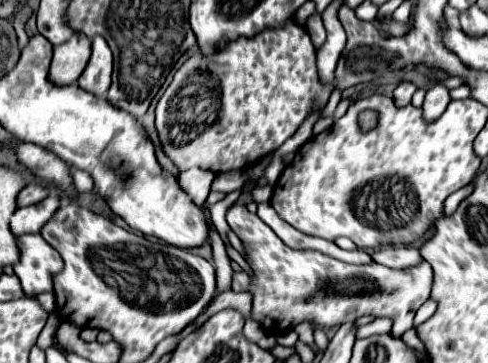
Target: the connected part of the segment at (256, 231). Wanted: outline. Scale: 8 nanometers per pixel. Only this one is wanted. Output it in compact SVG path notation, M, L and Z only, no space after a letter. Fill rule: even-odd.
M239 203L227 211L227 223L243 241L249 267L253 269L253 279L249 279L245 271L233 273L231 287L253 295L253 319L269 331L285 331L299 321L333 327L351 323L361 315L373 315L393 319L393 335L401 337L407 329L413 329L415 311L429 299L433 271L425 261L397 271L379 263L349 265L319 251L295 251ZM341 285L347 285L347 289L339 291Z

